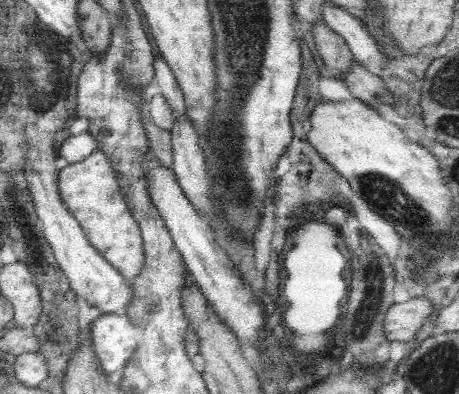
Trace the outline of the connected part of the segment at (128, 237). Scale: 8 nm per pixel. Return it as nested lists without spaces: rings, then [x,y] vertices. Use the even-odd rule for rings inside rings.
[[[96,149],[85,159],[58,170],[56,184],[61,203],[85,233],[85,240],[121,275],[125,285],[130,285],[143,263],[143,241],[108,159]]]

